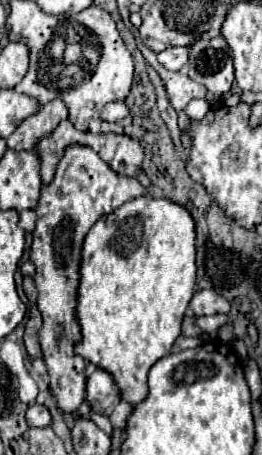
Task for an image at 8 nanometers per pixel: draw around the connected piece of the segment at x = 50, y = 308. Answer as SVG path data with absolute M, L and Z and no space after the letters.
M80 144L66 146L64 156L58 160L52 182L42 186L42 194L36 206L38 222L32 230L30 248L30 260L36 266L34 282L38 288L38 308L44 318L44 326L40 330L40 346L50 376L50 390L58 400L58 408L74 416L86 398L86 360L74 350L74 346L82 340L80 324L76 320L82 244L86 232L100 216L116 210L124 202L144 192L146 188L136 178L114 172L92 148Z

